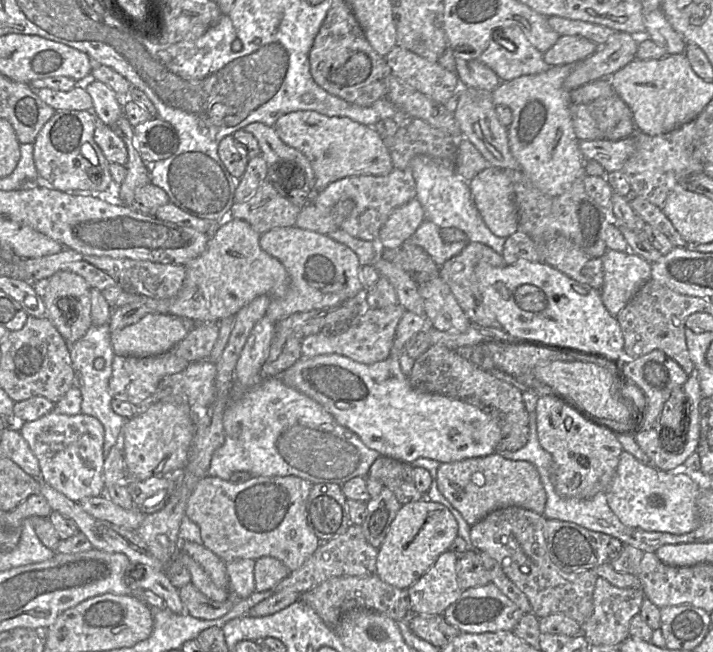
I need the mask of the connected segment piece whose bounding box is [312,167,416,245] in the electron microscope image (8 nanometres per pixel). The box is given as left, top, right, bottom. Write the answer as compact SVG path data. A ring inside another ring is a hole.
M394 168L389 174L349 176L330 183L323 190L313 193L313 202L319 209L330 209L338 201L351 199L355 206L342 222L340 229L353 237L372 241L378 245L378 235L393 210L416 198L416 183L410 168Z

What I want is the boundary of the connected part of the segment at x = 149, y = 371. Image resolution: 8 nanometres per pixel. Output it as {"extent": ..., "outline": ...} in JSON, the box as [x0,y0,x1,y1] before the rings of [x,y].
{"extent":[109,323,219,405],"outline":[[[197,323],[181,341],[164,353],[149,357],[115,355],[109,380],[110,394],[115,399],[139,405],[156,392],[159,383],[166,376],[182,372],[191,362],[209,360],[209,355],[218,334],[219,323]]]}

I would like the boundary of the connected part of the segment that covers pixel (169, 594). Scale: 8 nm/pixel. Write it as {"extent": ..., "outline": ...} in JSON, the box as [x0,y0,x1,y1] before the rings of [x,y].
{"extent":[134,566,185,614],"outline":[[[146,566],[143,576],[136,582],[134,589],[151,590],[160,596],[166,607],[175,614],[185,613],[178,589],[174,587],[163,570],[156,570]]]}

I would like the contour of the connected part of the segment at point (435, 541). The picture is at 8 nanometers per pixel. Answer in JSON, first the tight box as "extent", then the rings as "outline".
{"extent":[375,497,457,589],"outline":[[[424,497],[404,504],[378,548],[375,574],[394,587],[408,589],[429,570],[443,552],[448,551],[457,536],[457,521],[441,503]]]}

